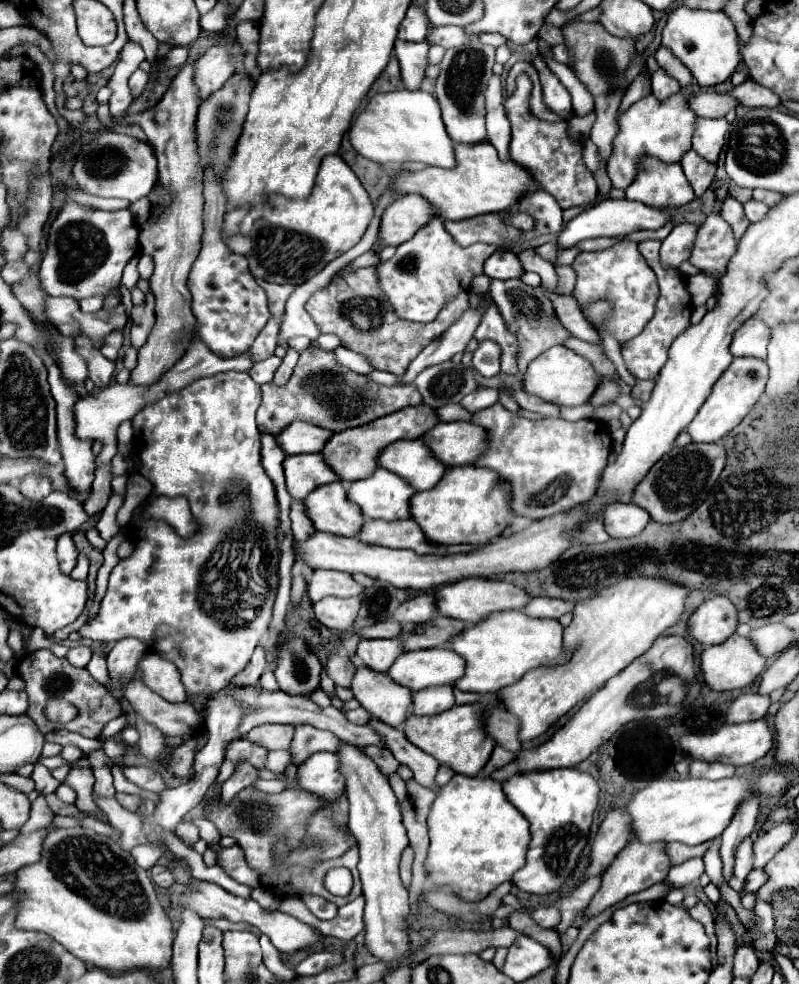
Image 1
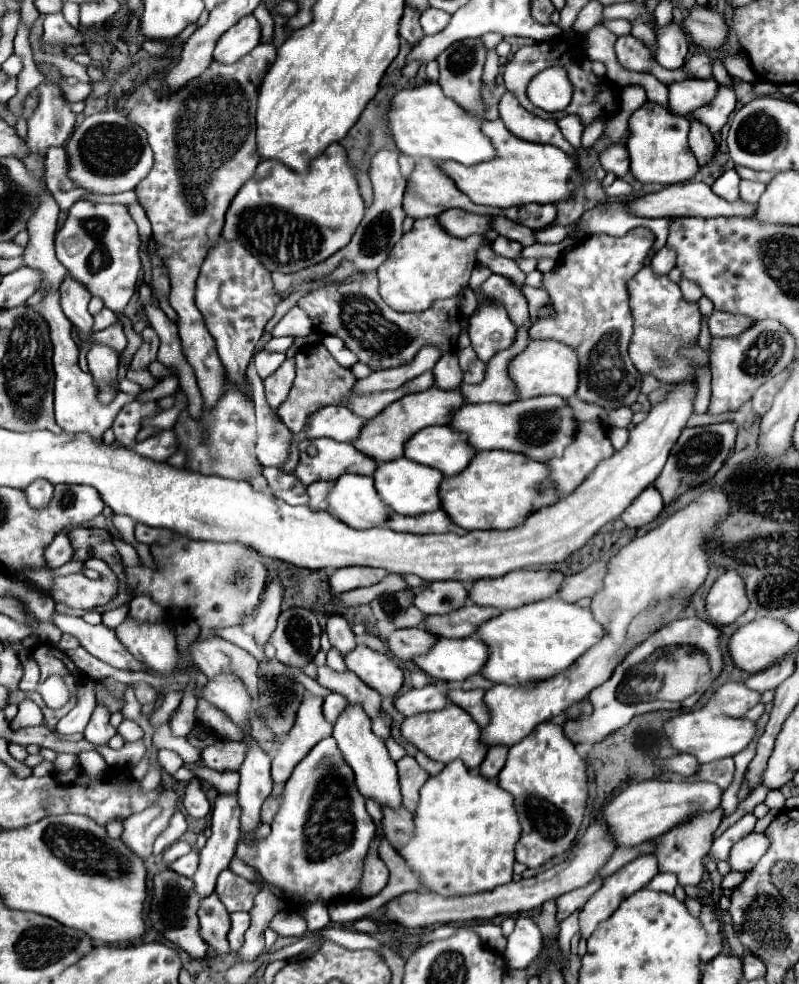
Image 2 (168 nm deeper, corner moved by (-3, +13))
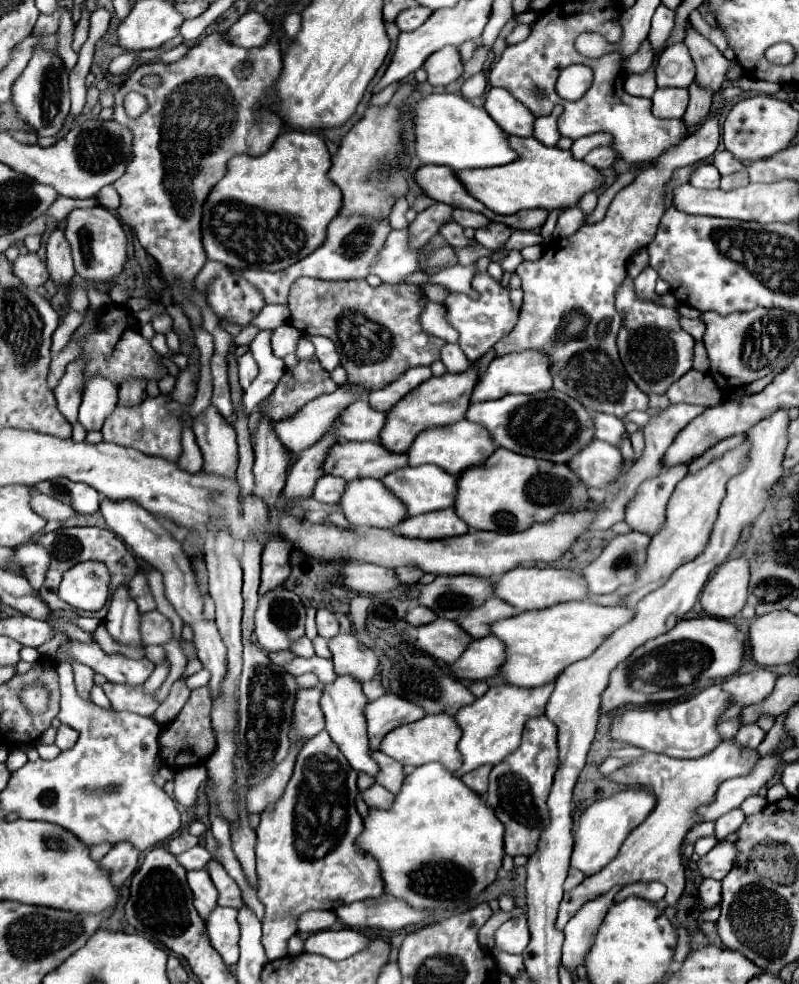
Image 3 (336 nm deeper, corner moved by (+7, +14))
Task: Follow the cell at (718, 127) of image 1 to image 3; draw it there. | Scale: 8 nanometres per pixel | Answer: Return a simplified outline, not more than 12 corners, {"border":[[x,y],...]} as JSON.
{"border":[[693,25],[685,45],[697,69],[697,83],[715,93],[731,61]]}

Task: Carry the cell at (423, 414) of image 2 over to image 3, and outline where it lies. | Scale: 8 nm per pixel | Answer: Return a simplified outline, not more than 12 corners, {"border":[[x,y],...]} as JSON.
{"border":[[477,365],[421,383],[387,413],[381,445],[461,421]]}

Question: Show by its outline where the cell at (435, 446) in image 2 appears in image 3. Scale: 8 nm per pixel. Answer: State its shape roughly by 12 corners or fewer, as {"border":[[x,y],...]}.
{"border":[[463,421],[423,431],[411,467],[433,463],[459,477],[495,449],[483,425]]}

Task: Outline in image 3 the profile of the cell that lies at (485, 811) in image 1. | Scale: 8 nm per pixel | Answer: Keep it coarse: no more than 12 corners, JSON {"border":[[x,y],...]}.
{"border":[[441,763],[369,809],[385,893],[447,911],[497,879],[501,821]]}

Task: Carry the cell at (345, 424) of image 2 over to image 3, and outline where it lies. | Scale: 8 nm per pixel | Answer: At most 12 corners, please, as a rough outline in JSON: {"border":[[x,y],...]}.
{"border":[[365,399],[341,411],[339,441],[379,441],[387,413]]}

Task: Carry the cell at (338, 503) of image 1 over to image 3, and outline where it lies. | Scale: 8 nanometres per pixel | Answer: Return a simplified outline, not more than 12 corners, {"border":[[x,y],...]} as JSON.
{"border":[[357,479],[339,505],[353,527],[393,529],[405,503],[377,479]]}

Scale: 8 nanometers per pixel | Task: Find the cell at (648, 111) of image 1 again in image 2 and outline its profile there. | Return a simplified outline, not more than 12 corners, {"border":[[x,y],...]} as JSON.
{"border":[[617,142],[601,156],[601,166],[617,178],[629,174],[629,152]]}

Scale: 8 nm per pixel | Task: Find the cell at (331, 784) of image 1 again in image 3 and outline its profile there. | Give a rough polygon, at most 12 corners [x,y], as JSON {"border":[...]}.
{"border":[[321,731],[257,827],[269,961],[311,909],[383,895],[357,771]]}

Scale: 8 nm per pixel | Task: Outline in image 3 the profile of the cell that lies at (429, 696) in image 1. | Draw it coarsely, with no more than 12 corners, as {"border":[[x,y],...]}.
{"border":[[393,693],[367,703],[369,747],[425,711]]}

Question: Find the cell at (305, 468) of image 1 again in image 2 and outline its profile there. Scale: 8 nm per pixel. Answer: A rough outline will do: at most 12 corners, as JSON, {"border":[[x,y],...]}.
{"border":[[331,438],[299,442],[295,476],[309,486],[345,472],[373,474],[371,458]]}

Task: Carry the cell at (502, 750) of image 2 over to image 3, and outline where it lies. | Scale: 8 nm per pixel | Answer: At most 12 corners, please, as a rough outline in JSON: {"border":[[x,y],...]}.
{"border":[[491,765],[463,777],[469,789],[483,797],[487,793]]}

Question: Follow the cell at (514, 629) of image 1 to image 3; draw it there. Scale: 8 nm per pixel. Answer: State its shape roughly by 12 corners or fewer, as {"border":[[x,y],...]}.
{"border":[[571,601],[493,623],[511,685],[589,657],[635,609]]}

